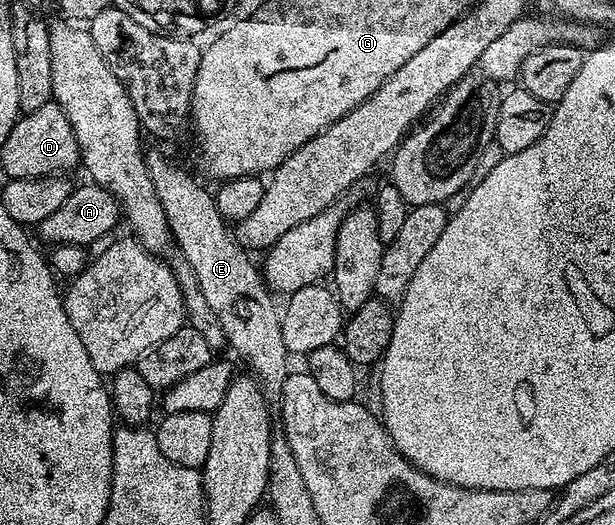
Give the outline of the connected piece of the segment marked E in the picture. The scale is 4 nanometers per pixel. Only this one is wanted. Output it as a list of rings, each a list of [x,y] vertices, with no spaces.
[[[149,151],[146,166],[166,210],[166,222],[170,222],[172,236],[182,250],[198,286],[202,290],[210,310],[222,322],[227,347],[233,348],[248,363],[247,371],[262,385],[265,396],[279,398],[290,371],[290,353],[286,342],[282,342],[280,325],[281,309],[276,308],[270,291],[259,267],[252,265],[249,253],[235,238],[229,221],[218,214],[215,195],[207,192],[190,173],[179,168],[172,160],[167,160],[160,152]]]

